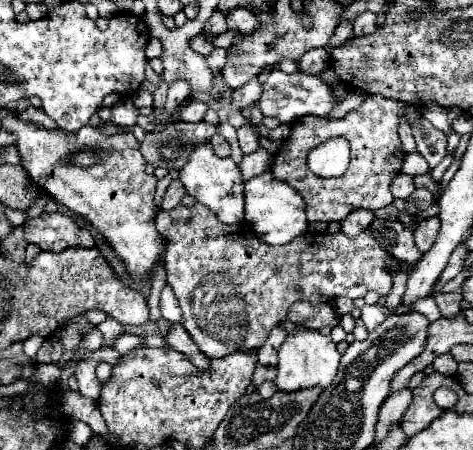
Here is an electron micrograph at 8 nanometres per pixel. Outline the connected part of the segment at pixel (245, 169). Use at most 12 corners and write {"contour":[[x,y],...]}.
{"contour":[[264,148],[244,156],[238,164],[242,180],[268,170],[270,152]]}

